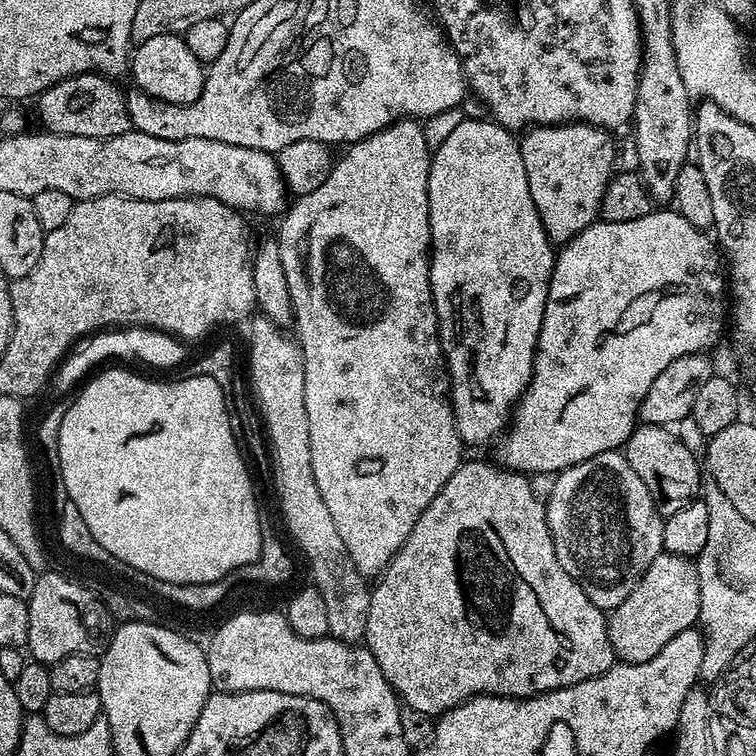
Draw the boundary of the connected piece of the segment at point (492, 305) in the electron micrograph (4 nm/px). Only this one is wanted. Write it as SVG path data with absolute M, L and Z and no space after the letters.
M465 118L454 126L446 142L432 152L428 179L432 301L448 365L452 412L465 445L495 441L507 429L516 401L528 388L554 263L554 245L530 198L519 139L495 120L483 119Z

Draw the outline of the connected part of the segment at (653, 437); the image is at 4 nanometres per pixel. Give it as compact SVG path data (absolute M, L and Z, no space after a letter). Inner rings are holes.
M640 424L632 429L622 451L630 462L634 474L646 482L652 501L660 511L661 517L682 510L691 500L697 499L701 491L702 468L698 459L682 444L671 427L658 424Z

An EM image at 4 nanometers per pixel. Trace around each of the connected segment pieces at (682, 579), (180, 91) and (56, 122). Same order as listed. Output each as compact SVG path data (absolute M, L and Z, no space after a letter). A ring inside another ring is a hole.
M660 551L650 562L646 574L626 594L626 598L611 609L608 616L610 646L617 661L626 664L646 662L682 630L693 627L699 618L699 580L695 563L687 556Z
M158 34L158 38L150 38L146 42L136 44L130 56L130 77L141 89L143 95L164 104L192 104L202 94L205 65L194 58L190 46L186 46L183 35Z
M94 72L71 76L60 84L50 86L35 101L40 115L39 127L45 132L59 132L61 136L82 138L114 138L133 131L133 113L128 112L128 100L115 79Z

